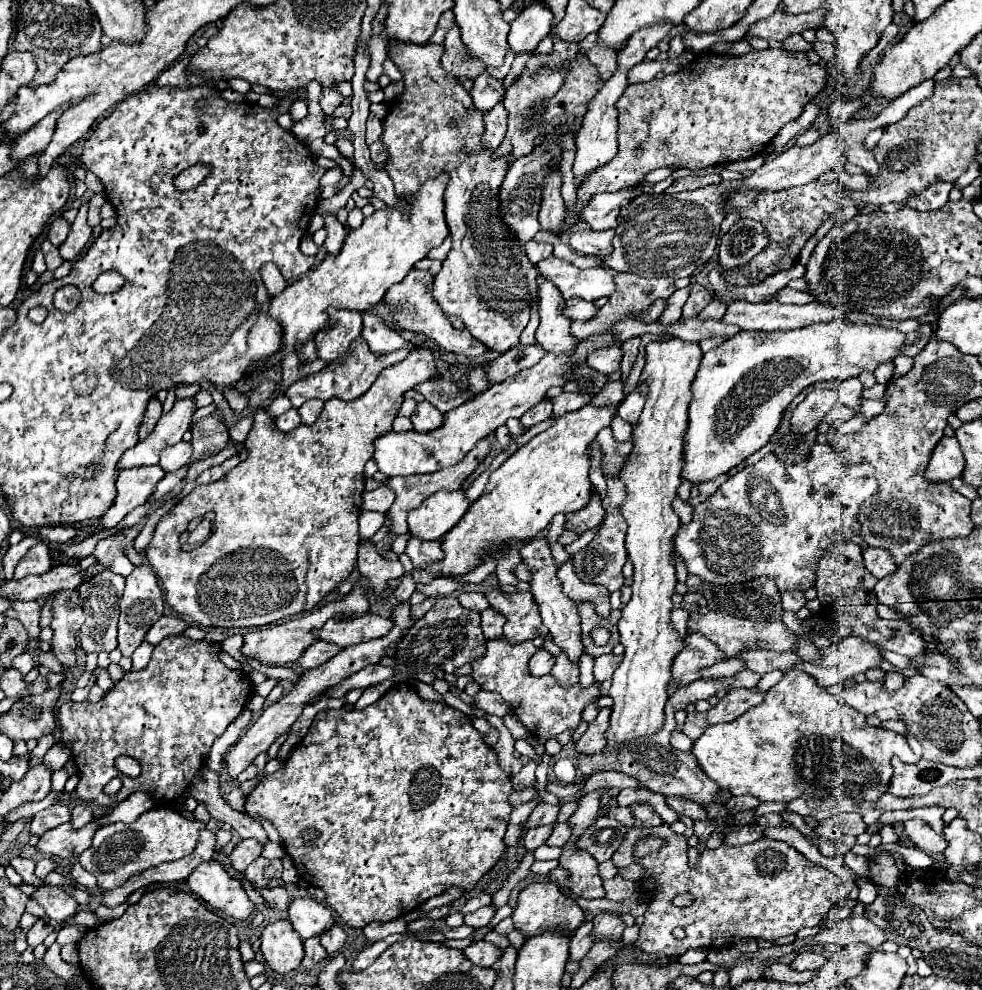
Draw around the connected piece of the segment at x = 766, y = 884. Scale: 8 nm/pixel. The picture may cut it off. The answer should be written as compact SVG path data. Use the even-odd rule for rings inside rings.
M669 824L657 828L631 828L613 854L613 864L627 866L633 862L633 844L645 834L655 834L667 840L667 844L659 852L639 860L645 866L645 876L657 878L657 890L649 902L637 938L637 946L643 952L681 956L689 948L725 948L743 938L775 940L779 936L795 934L805 926L819 926L825 914L841 900L837 894L839 878L833 872L809 862L789 844L771 838L761 838L745 846L705 850L701 852L697 866L689 868L686 838L673 834ZM679 894L691 894L691 906L673 906L671 900ZM675 928L683 928L685 936L675 938Z

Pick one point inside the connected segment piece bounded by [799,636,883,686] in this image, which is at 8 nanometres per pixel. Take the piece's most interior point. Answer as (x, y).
(845, 659)

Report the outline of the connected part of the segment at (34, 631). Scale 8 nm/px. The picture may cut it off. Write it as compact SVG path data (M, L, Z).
M31 600L31 602L17 602L5 614L11 616L11 618L19 618L25 624L27 632L31 634L31 638L39 636L39 632L41 632L41 628L39 628L41 610L39 610L39 604L35 600Z

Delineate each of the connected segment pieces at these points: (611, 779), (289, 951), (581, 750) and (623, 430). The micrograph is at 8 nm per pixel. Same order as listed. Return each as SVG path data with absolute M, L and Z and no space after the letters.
M599 772L595 776L591 776L585 784L583 784L583 792L593 792L597 788L643 788L639 780L623 774L623 772Z
M275 920L261 934L261 952L271 970L279 974L287 974L295 970L303 956L303 940L295 934L291 922Z
M611 708L599 710L597 718L589 724L587 732L575 742L577 754L599 754L599 750L603 750L603 734L609 726L609 714L611 714Z
M619 414L613 416L613 420L611 420L611 430L613 430L615 440L619 440L619 442L629 440L629 436L632 434L632 427L629 426L629 422L625 422Z

